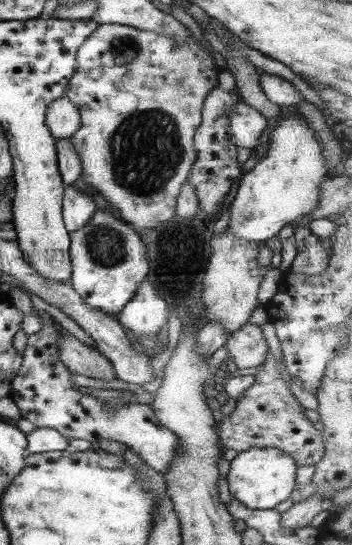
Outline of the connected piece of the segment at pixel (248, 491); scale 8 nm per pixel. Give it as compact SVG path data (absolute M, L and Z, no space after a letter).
M253 447L238 452L237 456L230 461L230 471L226 479L235 500L252 509L271 510L290 498L293 490L297 488L297 469L295 459L279 448Z

